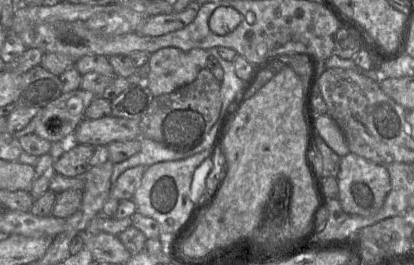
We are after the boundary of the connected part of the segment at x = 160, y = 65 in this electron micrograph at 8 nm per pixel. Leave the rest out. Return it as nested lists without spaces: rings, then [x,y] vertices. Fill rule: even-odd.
[[[166,47],[150,54],[146,85],[154,97],[171,93],[193,82],[206,67],[209,52],[201,48],[188,51]]]

